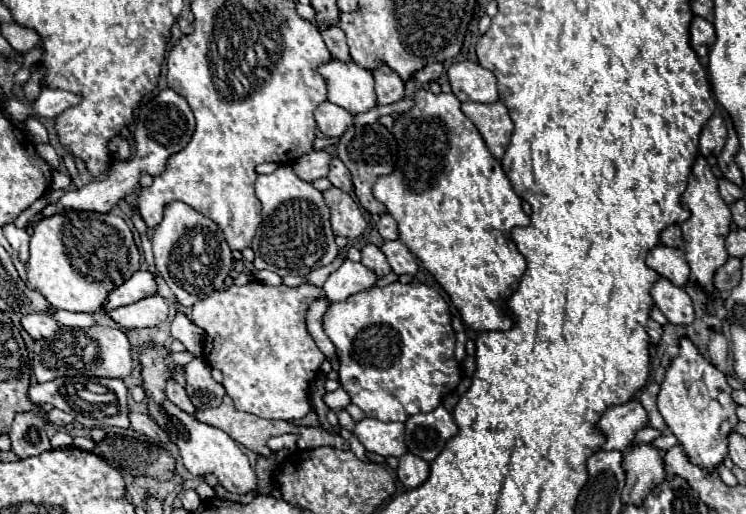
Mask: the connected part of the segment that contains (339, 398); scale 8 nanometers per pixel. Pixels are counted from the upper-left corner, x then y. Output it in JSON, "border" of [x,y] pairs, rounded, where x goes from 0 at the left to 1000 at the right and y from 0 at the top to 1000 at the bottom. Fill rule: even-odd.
{"border":[[[454,753],[454,757],[446,761],[446,765],[436,765],[433,780],[436,780],[436,788],[438,788],[444,800],[449,800],[449,804],[460,800],[460,796],[471,784],[471,780],[468,780],[468,768],[462,765],[460,753]]]}

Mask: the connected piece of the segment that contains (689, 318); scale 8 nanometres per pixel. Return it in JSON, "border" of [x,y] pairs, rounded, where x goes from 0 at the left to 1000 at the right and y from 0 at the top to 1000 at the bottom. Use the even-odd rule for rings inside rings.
{"border":[[[886,539],[873,562],[873,578],[897,628],[902,632],[929,628],[932,613],[929,613],[926,578],[918,570],[916,558],[899,554],[894,543]]]}

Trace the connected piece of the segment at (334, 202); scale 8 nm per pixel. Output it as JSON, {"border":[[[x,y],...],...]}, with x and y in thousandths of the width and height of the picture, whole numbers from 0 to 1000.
{"border":[[[444,364],[433,375],[433,383],[444,407],[444,438],[446,438],[449,457],[460,457],[465,465],[473,465],[489,449],[492,434],[484,418],[479,395],[462,372]]]}

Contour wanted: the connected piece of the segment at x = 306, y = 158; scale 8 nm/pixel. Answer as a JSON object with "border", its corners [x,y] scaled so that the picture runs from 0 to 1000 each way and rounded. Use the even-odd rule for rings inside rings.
{"border":[[[417,294],[417,298],[406,302],[401,313],[395,313],[390,321],[390,329],[401,348],[420,356],[422,348],[438,344],[441,313],[444,313],[444,302],[438,294]]]}

